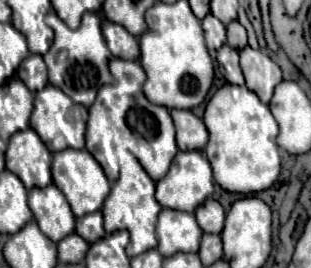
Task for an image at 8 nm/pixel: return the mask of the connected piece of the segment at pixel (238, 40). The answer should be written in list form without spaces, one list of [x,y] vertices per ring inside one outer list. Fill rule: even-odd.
[[[237,20],[227,24],[227,44],[235,50],[241,50],[247,46],[247,32]]]

